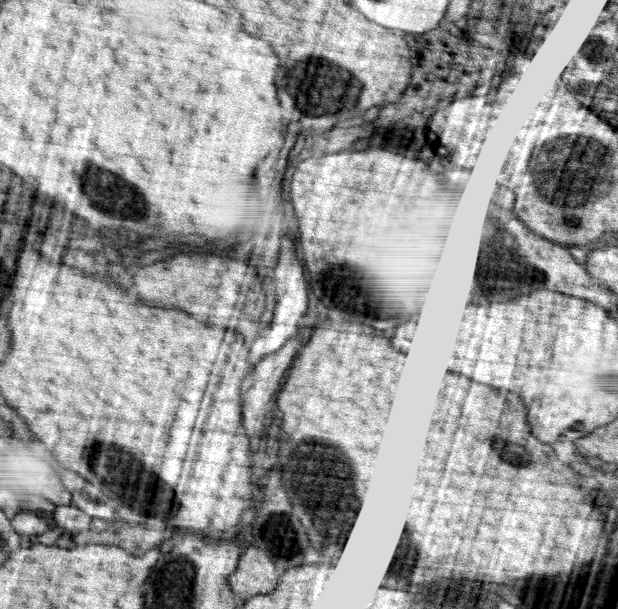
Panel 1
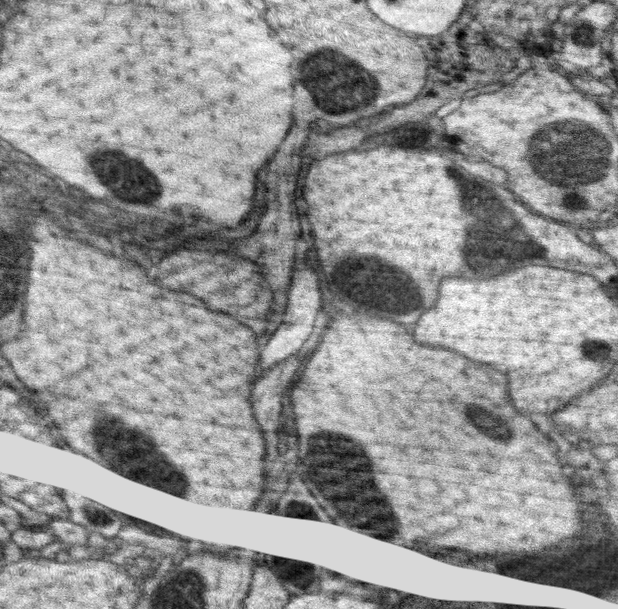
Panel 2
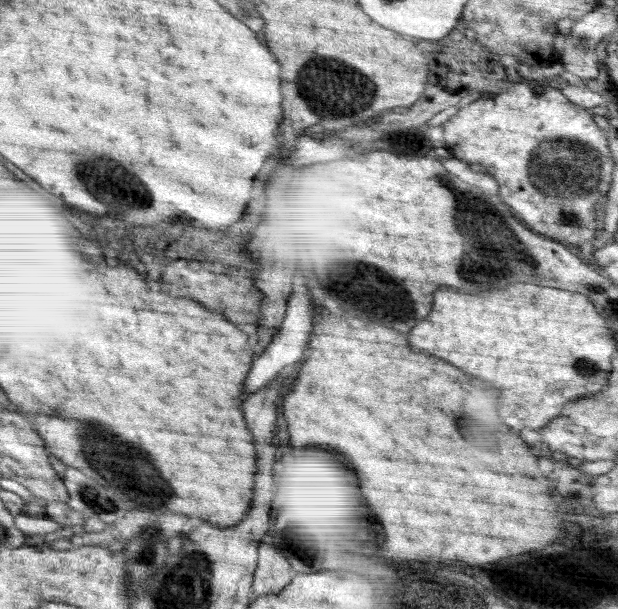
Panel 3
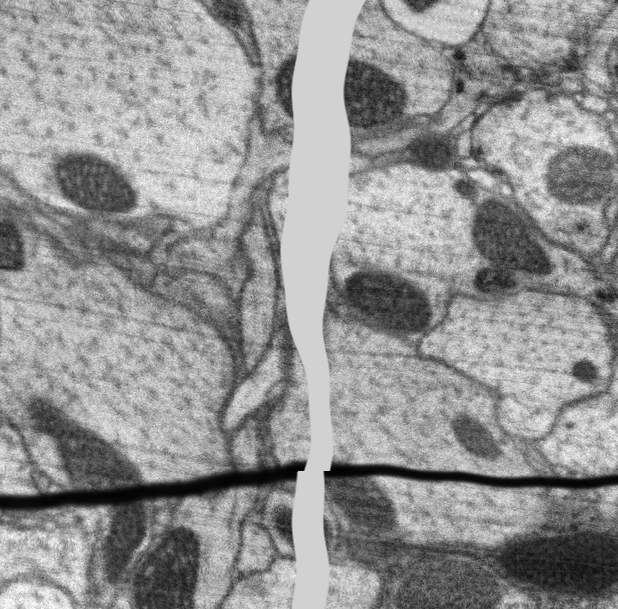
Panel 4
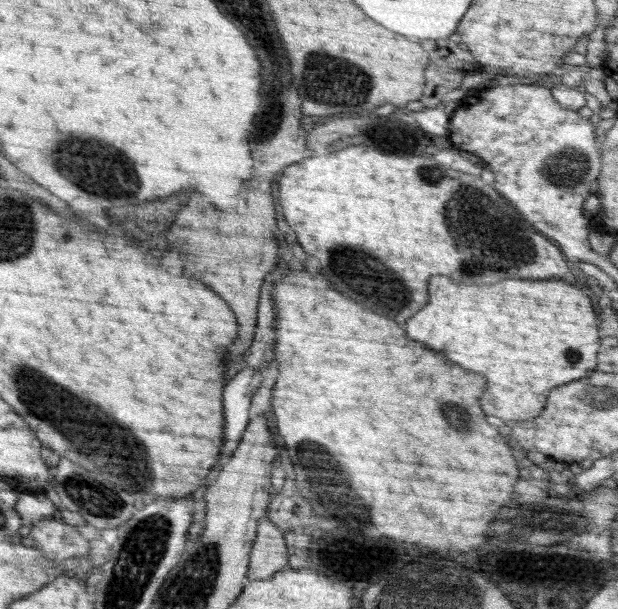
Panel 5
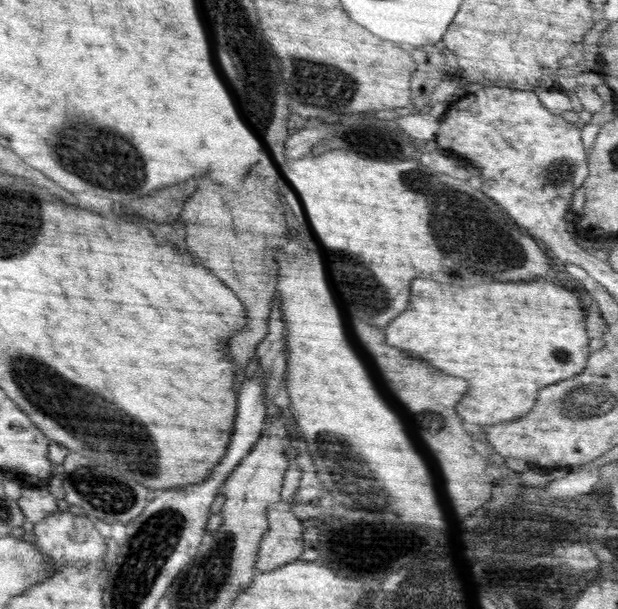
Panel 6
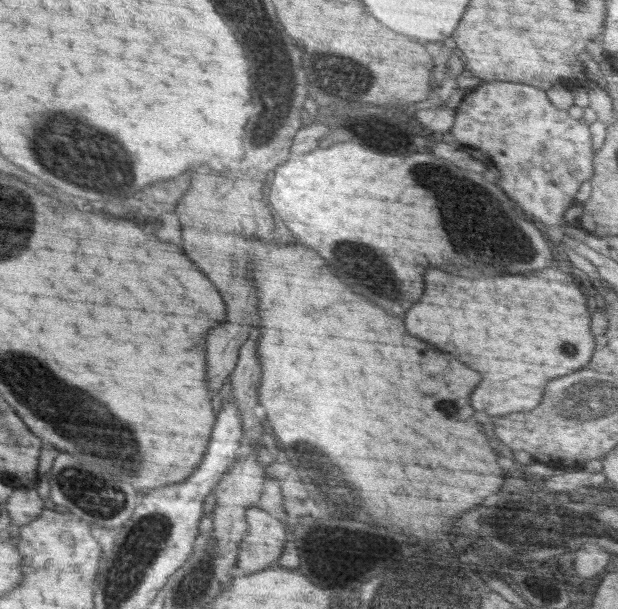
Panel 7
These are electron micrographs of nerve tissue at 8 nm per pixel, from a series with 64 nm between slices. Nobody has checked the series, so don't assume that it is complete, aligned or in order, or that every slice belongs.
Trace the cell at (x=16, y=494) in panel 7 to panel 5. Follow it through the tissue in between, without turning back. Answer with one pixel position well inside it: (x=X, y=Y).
(x=32, y=508)

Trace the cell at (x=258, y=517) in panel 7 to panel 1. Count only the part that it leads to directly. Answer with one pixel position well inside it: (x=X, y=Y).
(x=256, y=574)

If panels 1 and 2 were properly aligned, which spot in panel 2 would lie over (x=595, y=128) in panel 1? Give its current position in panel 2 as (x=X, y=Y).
(x=590, y=111)

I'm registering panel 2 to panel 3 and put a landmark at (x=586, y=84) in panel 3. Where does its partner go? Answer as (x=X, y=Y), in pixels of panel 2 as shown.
(x=589, y=73)

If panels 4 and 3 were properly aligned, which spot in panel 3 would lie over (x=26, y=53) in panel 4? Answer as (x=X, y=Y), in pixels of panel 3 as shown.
(x=29, y=46)

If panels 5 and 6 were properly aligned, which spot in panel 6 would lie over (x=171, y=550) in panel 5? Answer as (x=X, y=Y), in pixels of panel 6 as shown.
(x=183, y=545)

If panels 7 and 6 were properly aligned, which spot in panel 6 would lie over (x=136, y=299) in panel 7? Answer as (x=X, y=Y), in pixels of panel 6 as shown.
(x=144, y=296)

